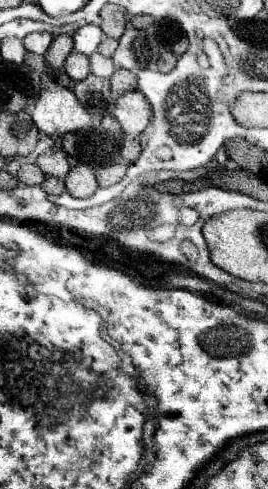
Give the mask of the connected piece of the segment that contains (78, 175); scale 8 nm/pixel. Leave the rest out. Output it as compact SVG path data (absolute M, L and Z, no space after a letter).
M78 164L70 168L68 176L64 178L64 184L66 184L66 190L76 198L88 198L98 188L92 168L86 164Z

